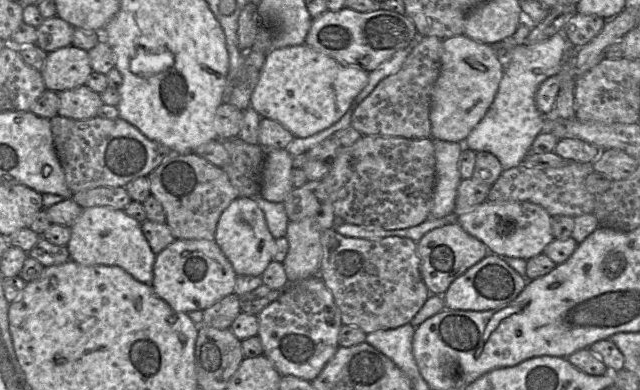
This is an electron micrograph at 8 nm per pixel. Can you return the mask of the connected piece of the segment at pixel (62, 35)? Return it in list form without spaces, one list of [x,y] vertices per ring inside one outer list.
[[[59,16],[45,19],[37,28],[36,44],[47,53],[72,45],[74,29]]]

